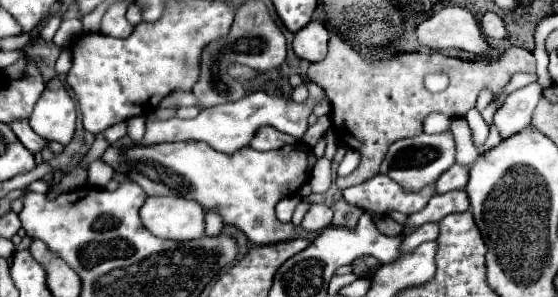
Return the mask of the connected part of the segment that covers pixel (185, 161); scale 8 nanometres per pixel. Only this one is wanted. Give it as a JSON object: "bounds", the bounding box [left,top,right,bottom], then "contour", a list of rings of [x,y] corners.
{"bounds":[101,143,317,243],"contour":[[[157,143],[133,145],[127,149],[107,147],[101,161],[111,165],[113,171],[123,173],[127,179],[141,185],[147,195],[179,195],[199,201],[205,209],[221,213],[227,225],[239,227],[253,243],[277,243],[295,237],[296,227],[281,223],[275,217],[275,205],[284,197],[295,195],[309,179],[317,161],[307,149],[297,147],[303,143],[287,145],[273,151],[255,151],[251,147],[237,149],[227,155],[211,149],[207,143]]]}

